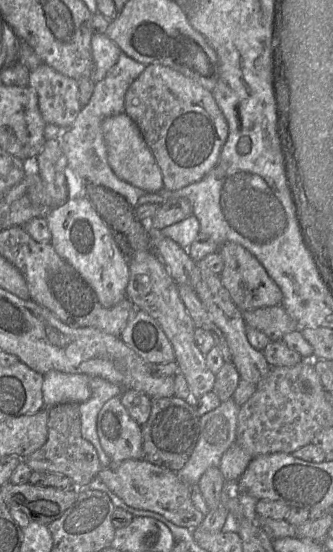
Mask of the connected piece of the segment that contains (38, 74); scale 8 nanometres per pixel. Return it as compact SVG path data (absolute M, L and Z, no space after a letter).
M42 63L30 71L28 86L35 89L40 114L46 124L70 128L81 106L78 83Z

